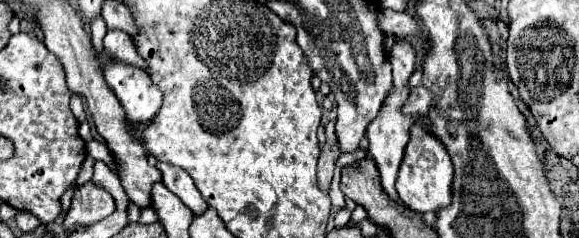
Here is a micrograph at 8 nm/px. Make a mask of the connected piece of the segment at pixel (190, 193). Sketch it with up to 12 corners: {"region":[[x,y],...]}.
{"region":[[156,163],[162,183],[192,213],[208,205],[192,177],[182,169]]}

